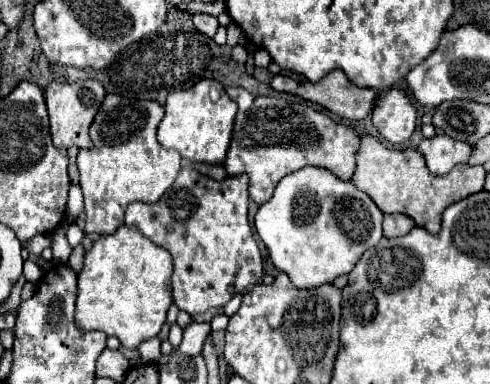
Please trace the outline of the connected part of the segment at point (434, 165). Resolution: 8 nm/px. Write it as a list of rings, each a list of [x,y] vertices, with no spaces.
[[[447,134],[425,138],[417,148],[433,174],[447,174],[455,164],[463,164],[471,156],[471,146],[461,140],[453,140]]]

